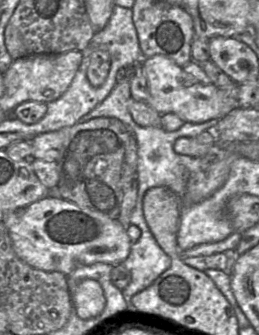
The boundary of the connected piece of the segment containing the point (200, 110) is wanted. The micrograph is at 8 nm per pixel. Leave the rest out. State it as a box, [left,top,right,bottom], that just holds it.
[143,56,238,123]

